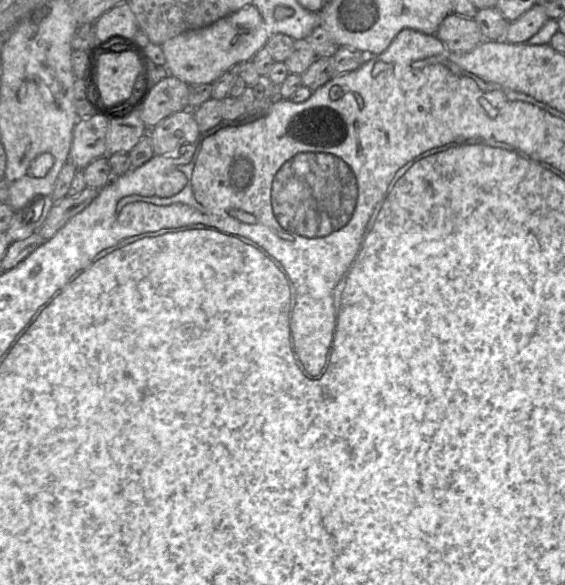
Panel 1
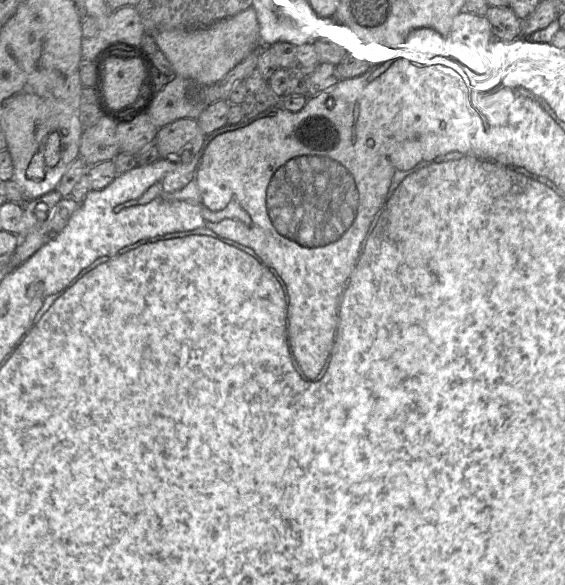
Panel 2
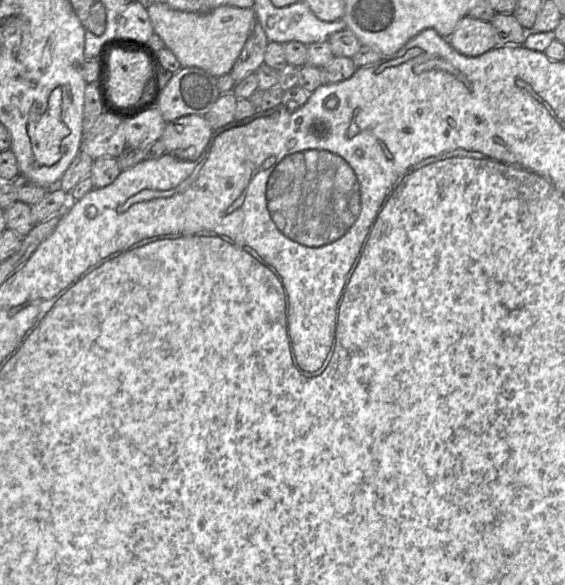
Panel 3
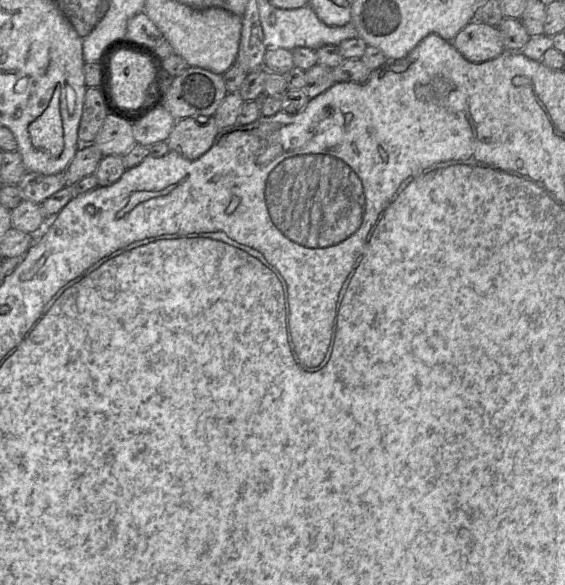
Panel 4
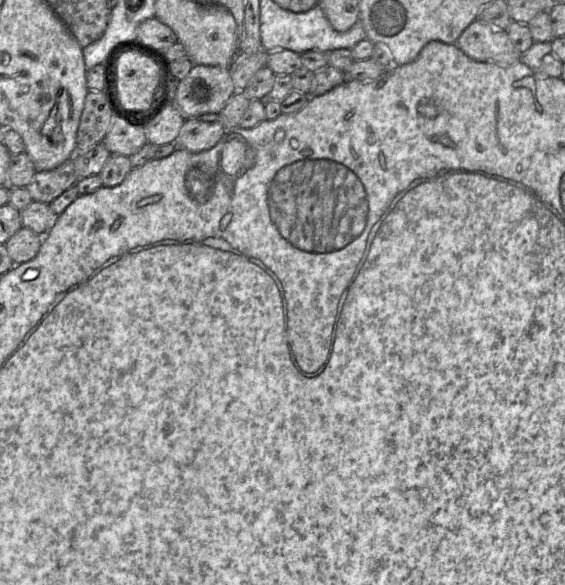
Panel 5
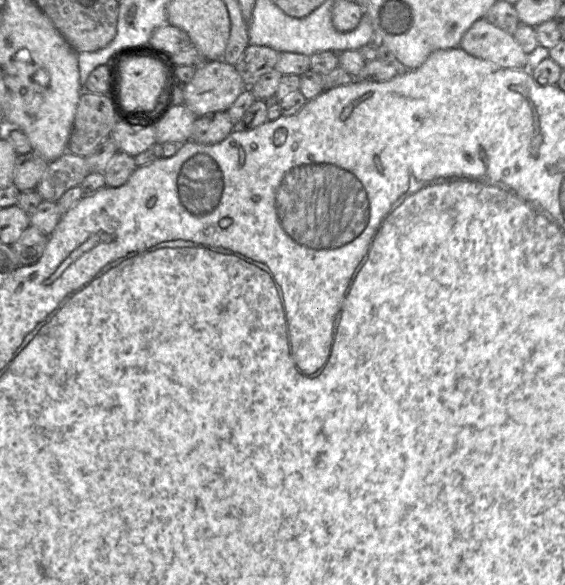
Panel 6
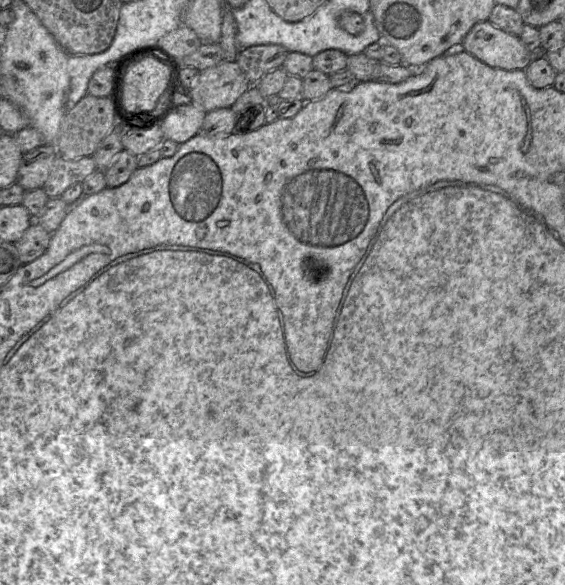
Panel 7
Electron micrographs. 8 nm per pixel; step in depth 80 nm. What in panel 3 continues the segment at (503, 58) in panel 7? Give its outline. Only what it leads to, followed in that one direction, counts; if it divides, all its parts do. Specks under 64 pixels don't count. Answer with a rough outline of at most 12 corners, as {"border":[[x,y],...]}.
{"border":[[459,20],[448,41],[467,57],[497,47],[491,23]]}

